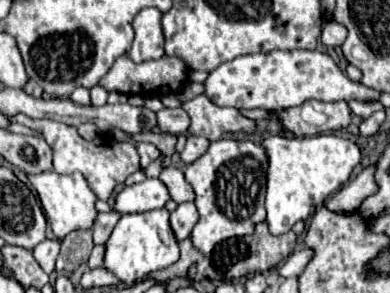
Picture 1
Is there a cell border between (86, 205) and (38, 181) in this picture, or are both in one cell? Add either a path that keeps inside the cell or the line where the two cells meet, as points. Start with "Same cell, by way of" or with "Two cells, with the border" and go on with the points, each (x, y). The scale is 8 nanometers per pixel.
Same cell, by way of (72, 202)

